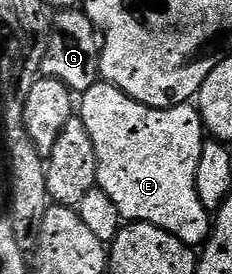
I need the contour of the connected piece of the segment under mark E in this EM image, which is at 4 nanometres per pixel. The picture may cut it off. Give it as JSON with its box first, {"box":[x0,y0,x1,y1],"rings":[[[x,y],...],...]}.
{"box":[77,80,213,247],"rings":[[[101,80],[97,84],[93,84],[93,88],[89,88],[78,99],[77,116],[85,124],[85,129],[89,131],[89,140],[93,140],[93,152],[97,152],[98,189],[103,190],[105,196],[109,196],[109,200],[113,200],[113,204],[117,204],[117,212],[121,217],[128,223],[144,222],[145,224],[153,224],[157,228],[169,232],[177,240],[181,240],[189,247],[202,247],[207,239],[211,237],[213,218],[208,210],[203,207],[201,200],[197,196],[197,164],[201,164],[201,148],[205,141],[203,121],[201,120],[198,109],[194,105],[188,104],[186,106],[171,106],[168,110],[158,110],[157,108],[146,106],[137,100],[133,100],[125,92],[121,92],[113,83]]]}

